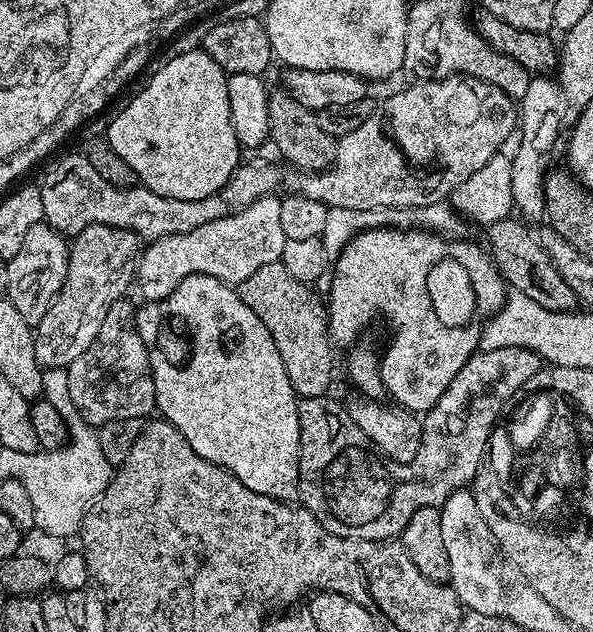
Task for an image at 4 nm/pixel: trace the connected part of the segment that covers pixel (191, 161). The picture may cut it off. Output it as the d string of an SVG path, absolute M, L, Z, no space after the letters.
M203 48L184 50L152 74L152 79L117 112L108 126L106 141L149 190L174 200L202 200L222 189L241 165L242 147L230 124L230 96L226 96L228 75Z

